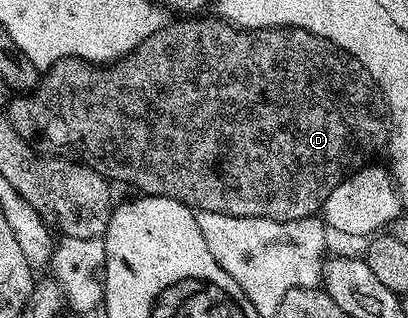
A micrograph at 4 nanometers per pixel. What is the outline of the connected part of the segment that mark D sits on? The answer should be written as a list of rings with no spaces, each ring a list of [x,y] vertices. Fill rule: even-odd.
[[[185,17],[182,23],[170,22],[168,25],[159,28],[155,33],[151,33],[151,37],[147,37],[147,41],[140,43],[134,51],[127,53],[121,59],[115,60],[114,63],[106,63],[104,65],[94,65],[87,62],[86,59],[60,59],[50,65],[48,71],[40,76],[39,82],[35,88],[35,92],[28,96],[29,107],[29,127],[33,131],[37,131],[31,135],[32,142],[35,144],[38,152],[47,151],[50,156],[64,158],[78,162],[84,166],[95,169],[95,173],[99,173],[104,179],[116,181],[124,175],[129,175],[133,171],[133,183],[138,187],[138,192],[141,195],[158,195],[159,197],[167,197],[179,201],[183,205],[192,207],[194,212],[200,213],[223,213],[231,217],[239,217],[240,219],[270,219],[276,223],[298,223],[301,219],[313,219],[314,216],[322,210],[325,202],[332,193],[332,190],[340,183],[348,178],[352,173],[360,170],[362,167],[367,167],[377,159],[376,155],[386,150],[389,137],[391,134],[391,120],[389,117],[389,107],[385,104],[385,98],[376,81],[371,77],[371,73],[367,73],[367,69],[363,69],[363,65],[355,58],[351,57],[343,49],[339,49],[331,41],[327,41],[323,37],[319,37],[310,31],[304,31],[298,27],[275,27],[268,31],[242,31],[240,27],[234,27],[232,23],[222,21],[220,18],[212,17],[213,19],[197,19],[201,17]],[[169,38],[173,38],[175,42],[169,47]],[[169,51],[173,55],[177,55],[177,67],[173,67],[169,71]]]

